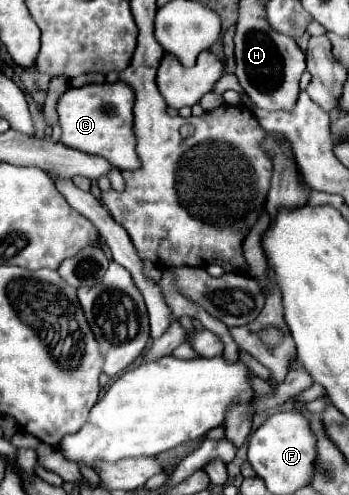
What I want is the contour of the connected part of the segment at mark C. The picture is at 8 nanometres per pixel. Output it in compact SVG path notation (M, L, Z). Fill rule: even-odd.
M122 82L68 88L58 98L56 106L62 128L62 142L76 150L102 156L118 170L136 170L140 166L140 160L136 154L136 138L132 132L132 104L134 92Z

